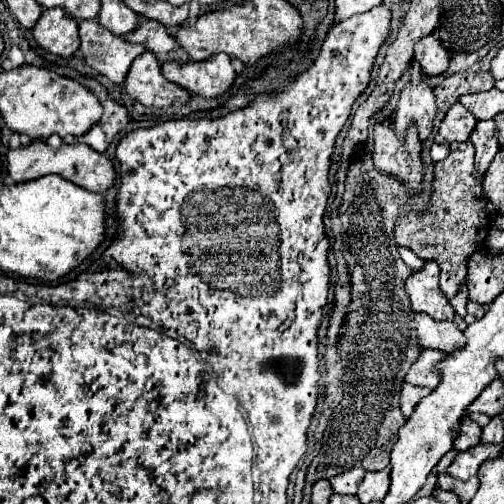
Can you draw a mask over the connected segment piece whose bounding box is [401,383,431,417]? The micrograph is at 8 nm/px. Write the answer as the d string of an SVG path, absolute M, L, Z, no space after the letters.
M405 383L403 385L403 391L401 391L401 411L405 417L411 417L415 407L419 405L419 401L423 397L427 397L431 393L429 387L417 387L417 385L409 385Z

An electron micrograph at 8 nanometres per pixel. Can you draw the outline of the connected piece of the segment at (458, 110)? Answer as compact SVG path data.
M457 103L447 111L447 117L439 127L435 143L451 143L451 141L467 143L475 125L477 125L475 115L469 113L461 103Z

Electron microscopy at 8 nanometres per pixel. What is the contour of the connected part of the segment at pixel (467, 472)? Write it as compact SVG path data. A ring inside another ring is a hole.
M481 443L481 445L477 445L475 449L469 449L467 453L459 453L447 473L449 473L451 477L455 477L455 479L469 479L471 475L477 475L479 467L481 467L485 461L495 459L501 451L503 451L501 445Z

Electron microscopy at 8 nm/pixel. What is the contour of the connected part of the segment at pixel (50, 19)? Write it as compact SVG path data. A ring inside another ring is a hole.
M53 7L45 9L39 17L33 27L33 37L45 51L59 57L71 57L79 49L77 27L79 23L67 15L63 7Z

